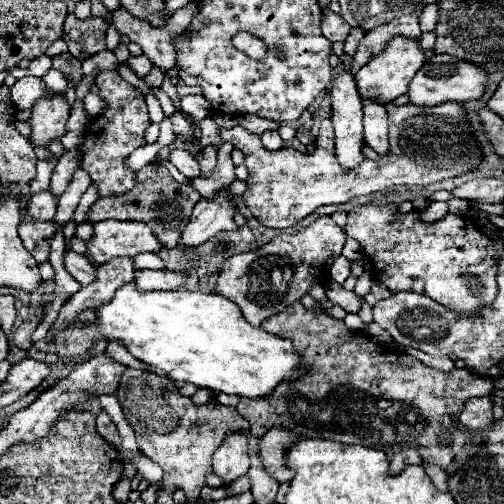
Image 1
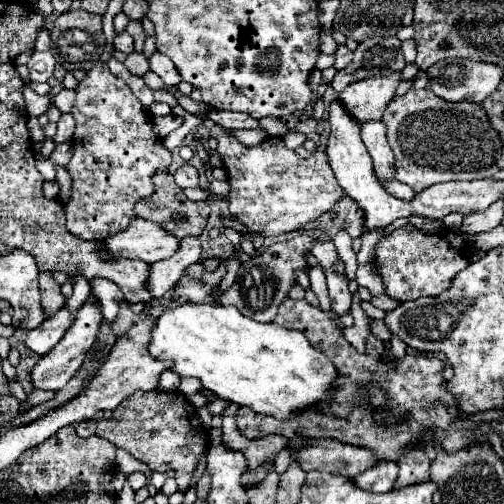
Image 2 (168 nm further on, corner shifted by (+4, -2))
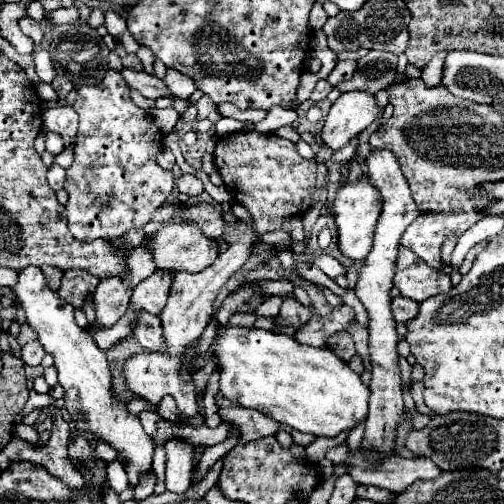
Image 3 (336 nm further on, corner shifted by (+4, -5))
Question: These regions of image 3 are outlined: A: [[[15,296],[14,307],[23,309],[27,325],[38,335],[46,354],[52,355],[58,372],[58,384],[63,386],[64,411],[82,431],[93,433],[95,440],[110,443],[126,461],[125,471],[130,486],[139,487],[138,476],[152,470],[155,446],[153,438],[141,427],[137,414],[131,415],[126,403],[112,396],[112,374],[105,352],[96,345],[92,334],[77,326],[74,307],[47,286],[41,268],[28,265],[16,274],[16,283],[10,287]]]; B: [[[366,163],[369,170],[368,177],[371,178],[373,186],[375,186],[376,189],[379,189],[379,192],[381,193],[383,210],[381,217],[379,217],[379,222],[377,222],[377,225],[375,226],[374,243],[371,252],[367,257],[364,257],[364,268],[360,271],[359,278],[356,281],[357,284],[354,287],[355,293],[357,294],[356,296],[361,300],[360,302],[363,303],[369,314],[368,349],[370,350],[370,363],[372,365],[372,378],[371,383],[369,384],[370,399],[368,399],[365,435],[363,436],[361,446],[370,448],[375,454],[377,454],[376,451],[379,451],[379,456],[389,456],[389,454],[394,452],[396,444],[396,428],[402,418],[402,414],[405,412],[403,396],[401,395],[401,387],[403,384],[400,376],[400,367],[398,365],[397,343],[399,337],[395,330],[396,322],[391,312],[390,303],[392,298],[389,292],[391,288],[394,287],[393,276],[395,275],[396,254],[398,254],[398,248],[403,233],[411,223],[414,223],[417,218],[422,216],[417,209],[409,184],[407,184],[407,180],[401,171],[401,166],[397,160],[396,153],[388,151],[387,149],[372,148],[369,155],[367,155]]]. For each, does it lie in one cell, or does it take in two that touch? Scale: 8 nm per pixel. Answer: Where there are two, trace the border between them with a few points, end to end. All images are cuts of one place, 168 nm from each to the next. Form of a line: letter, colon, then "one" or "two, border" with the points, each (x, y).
A: one
B: one

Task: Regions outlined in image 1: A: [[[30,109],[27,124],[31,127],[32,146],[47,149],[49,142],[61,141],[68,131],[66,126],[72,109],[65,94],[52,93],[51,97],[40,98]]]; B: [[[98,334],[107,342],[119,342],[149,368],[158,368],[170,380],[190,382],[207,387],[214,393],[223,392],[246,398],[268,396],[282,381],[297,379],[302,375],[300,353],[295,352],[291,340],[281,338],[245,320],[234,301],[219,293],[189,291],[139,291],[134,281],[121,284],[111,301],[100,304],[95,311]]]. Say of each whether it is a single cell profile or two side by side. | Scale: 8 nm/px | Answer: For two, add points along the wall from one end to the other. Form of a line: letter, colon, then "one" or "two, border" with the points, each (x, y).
A: one
B: one

